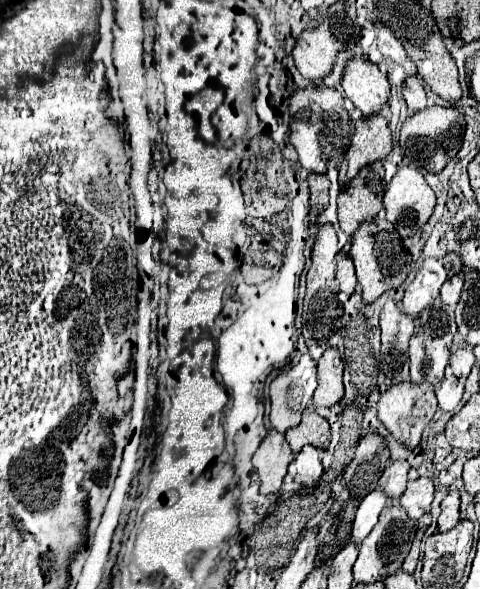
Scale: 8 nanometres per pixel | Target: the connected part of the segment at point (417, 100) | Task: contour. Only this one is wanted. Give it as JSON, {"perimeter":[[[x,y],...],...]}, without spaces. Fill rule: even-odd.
{"perimeter":[[[416,76],[406,78],[406,82],[402,86],[402,96],[404,96],[404,100],[408,104],[408,110],[412,114],[426,108],[426,92],[424,92],[424,86],[422,86],[420,78],[416,78]]]}

